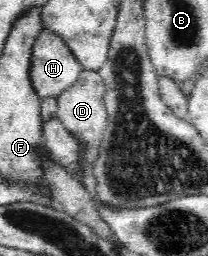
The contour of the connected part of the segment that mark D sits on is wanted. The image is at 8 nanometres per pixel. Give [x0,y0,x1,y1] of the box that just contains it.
[56,70,107,184]

